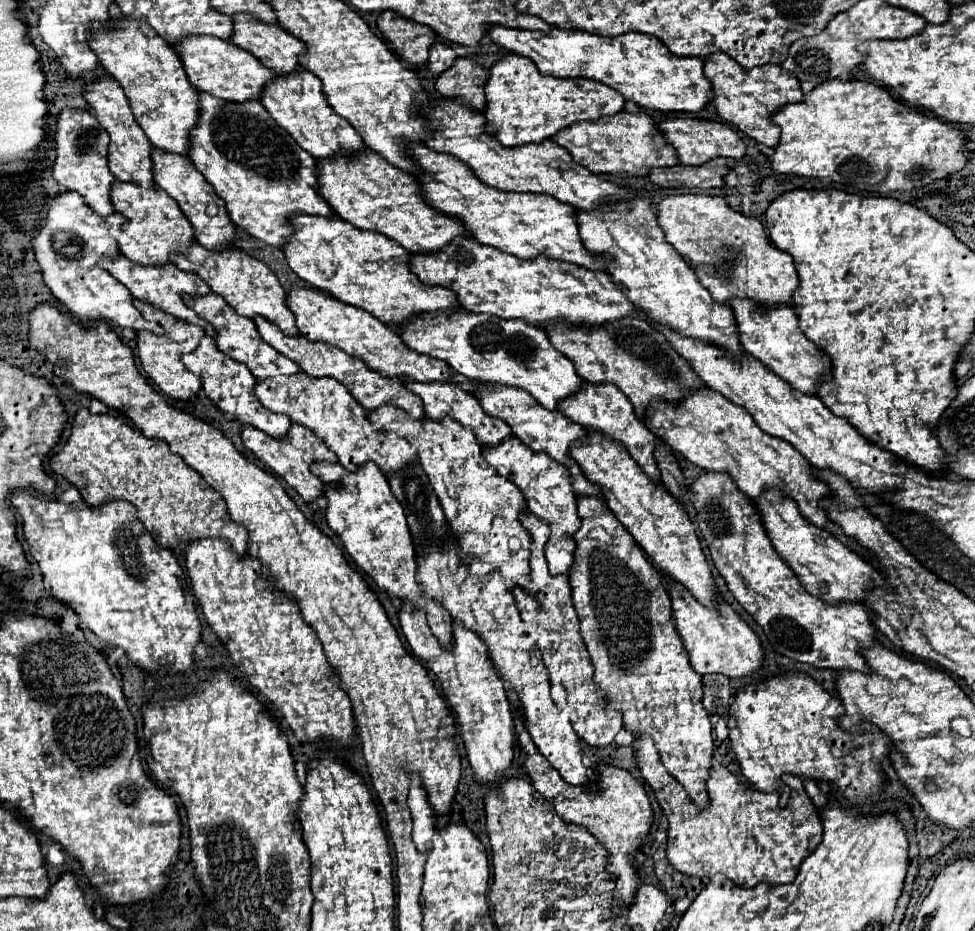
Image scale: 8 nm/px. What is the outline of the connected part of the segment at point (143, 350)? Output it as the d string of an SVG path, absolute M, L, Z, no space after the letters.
M150 306L150 316L160 316L160 326L164 328L164 334L162 336L156 336L156 334L150 334L150 332L142 332L138 334L138 358L140 358L140 364L144 368L144 372L150 376L150 380L154 380L162 392L166 392L168 396L176 398L176 400L188 400L192 396L198 394L202 382L196 374L192 374L184 364L182 364L182 354L186 352L192 352L196 350L200 338L204 336L204 330L200 326L194 326L194 324L188 324L188 322L182 322L180 318L174 318L172 314L166 314L166 312L160 312L158 308Z

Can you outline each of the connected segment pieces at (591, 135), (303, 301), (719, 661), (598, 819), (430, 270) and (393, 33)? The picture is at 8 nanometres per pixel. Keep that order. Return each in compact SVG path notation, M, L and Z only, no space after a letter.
M620 112L612 120L602 118L598 122L576 122L560 130L552 140L566 148L574 162L580 162L580 166L594 174L630 174L630 178L640 178L648 176L652 168L668 168L680 162L676 150L664 140L660 128L646 112Z
M292 288L286 294L286 306L296 316L296 326L302 336L308 340L322 340L326 344L334 344L342 348L344 352L362 358L372 370L384 374L384 376L396 376L396 378L412 378L416 382L448 382L450 380L450 368L446 362L438 362L438 358L426 358L426 354L418 354L416 350L410 350L396 334L394 328L386 326L384 322L378 322L370 312L350 306L346 302L334 300L332 296L324 294L316 288Z
M674 578L668 580L670 600L672 600L672 618L676 624L676 630L682 638L682 644L688 650L692 668L698 674L724 674L728 678L740 678L756 672L762 664L762 648L758 642L758 636L750 630L750 626L732 610L728 602L724 602L722 596L718 596L716 608L702 606L680 582Z
M526 730L516 734L518 748L526 754L524 768L530 776L532 786L536 792L540 792L548 802L554 804L558 816L564 822L580 824L586 826L596 840L608 850L608 866L606 870L616 878L616 890L614 898L622 900L626 906L634 904L636 892L640 886L638 878L638 866L634 854L642 848L652 822L654 822L654 812L650 806L650 800L642 788L642 784L630 776L630 772L616 768L616 766L600 766L598 768L598 784L594 784L596 790L586 790L582 786L572 786L562 780L562 776L550 766L550 762L538 752L534 746L530 734Z
M474 238L452 242L450 246L446 246L446 250L442 250L442 254L410 254L410 264L414 274L418 274L418 278L422 278L422 282L426 282L428 286L446 286L448 290L454 290L464 310L486 312L498 318L520 318L538 328L558 318L564 318L570 324L604 324L634 314L634 304L626 298L626 292L618 284L614 284L604 270L582 270L578 266L570 266L570 262L546 262L546 258L522 262L520 258L514 258L514 254L484 246Z
M386 10L378 16L378 28L382 36L390 42L392 50L406 62L424 64L428 58L428 50L436 40L434 30L430 26L422 26L418 22L406 20L392 10Z

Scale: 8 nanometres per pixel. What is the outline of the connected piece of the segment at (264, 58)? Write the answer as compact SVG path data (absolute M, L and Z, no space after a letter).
M246 14L234 18L232 44L256 56L266 68L286 76L298 68L298 56L304 52L304 44L296 36L288 34L280 26L270 26L266 22L254 22Z

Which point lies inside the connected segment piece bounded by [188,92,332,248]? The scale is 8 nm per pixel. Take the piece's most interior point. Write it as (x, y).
(254, 165)

